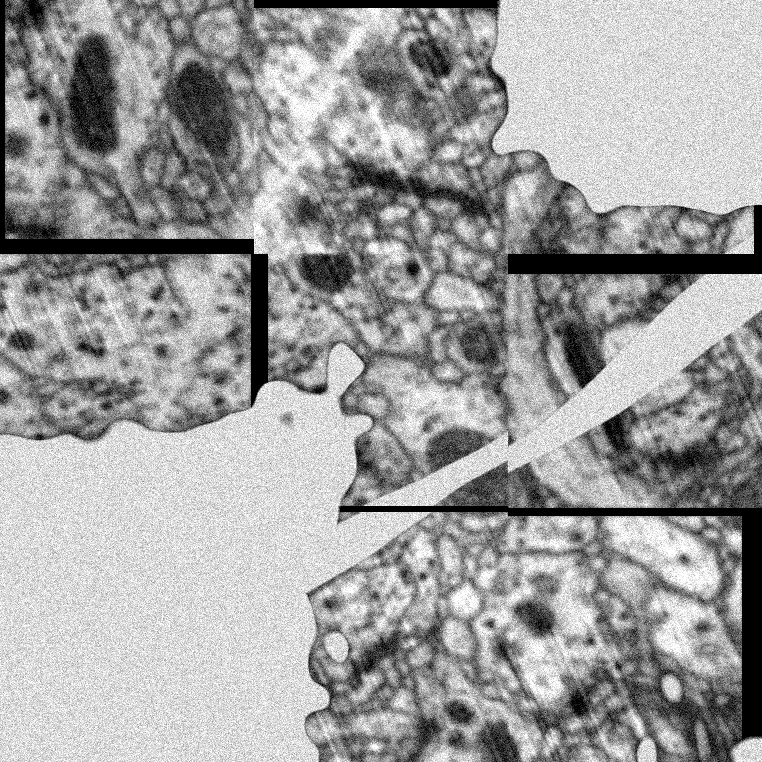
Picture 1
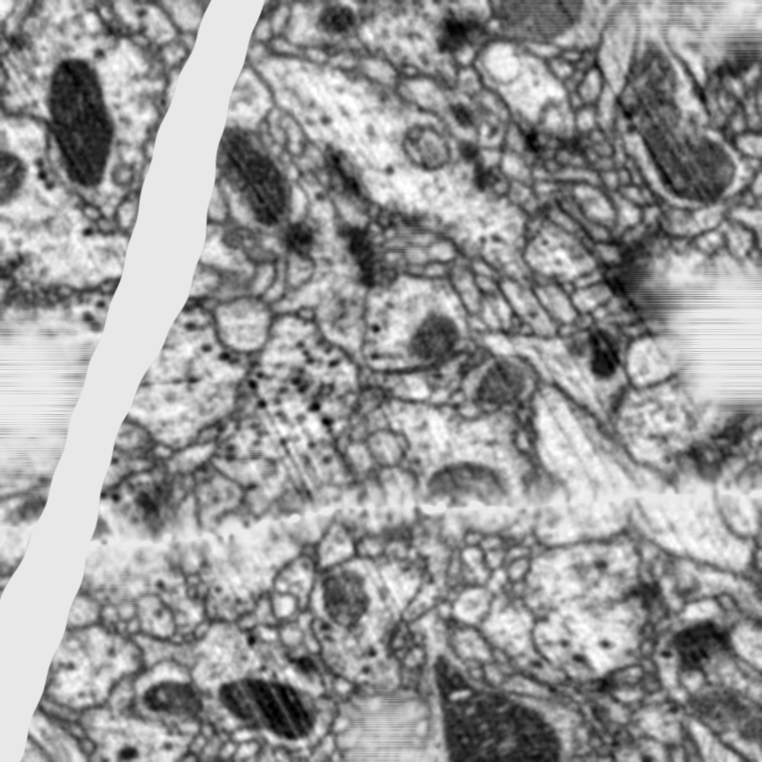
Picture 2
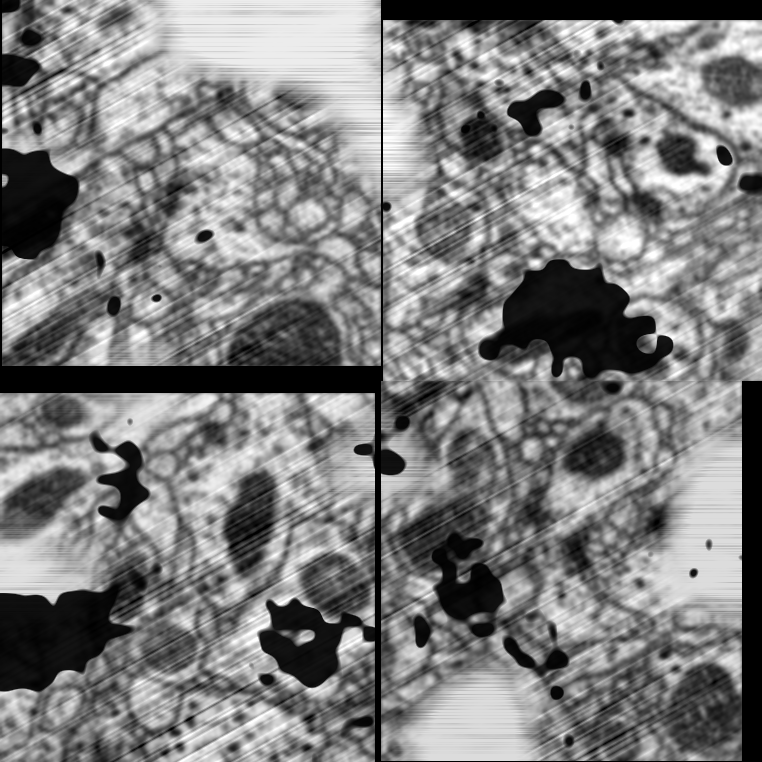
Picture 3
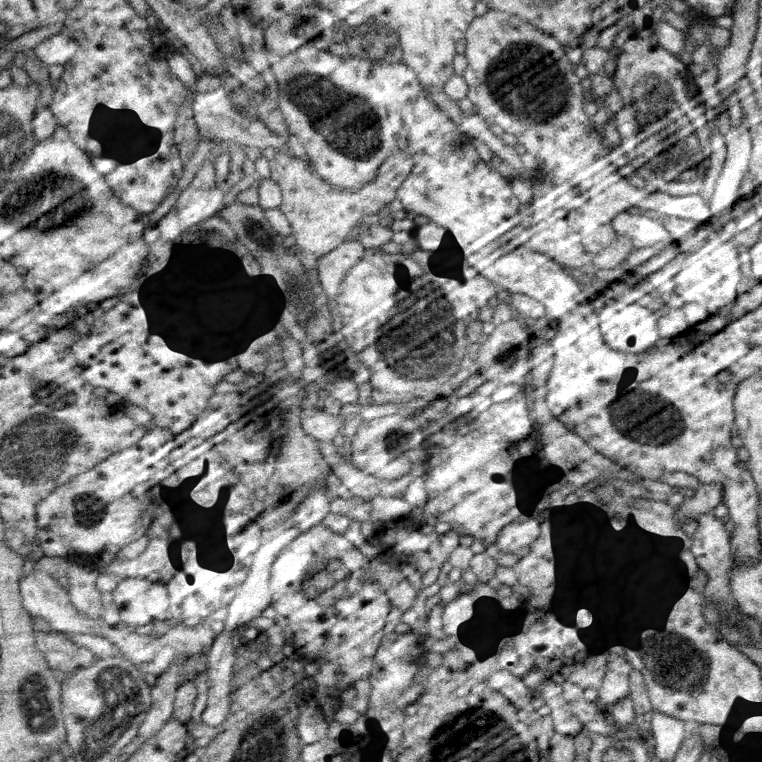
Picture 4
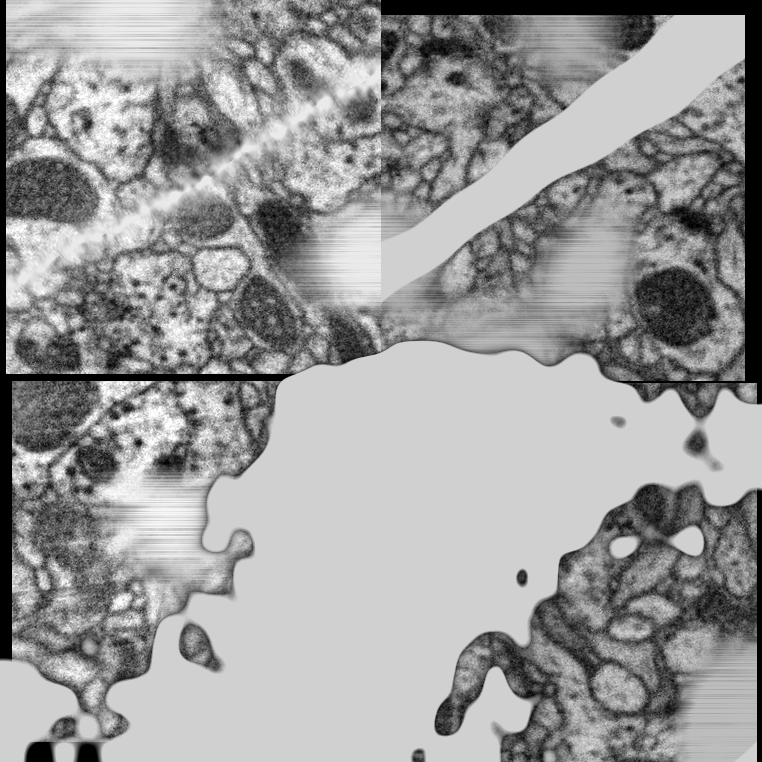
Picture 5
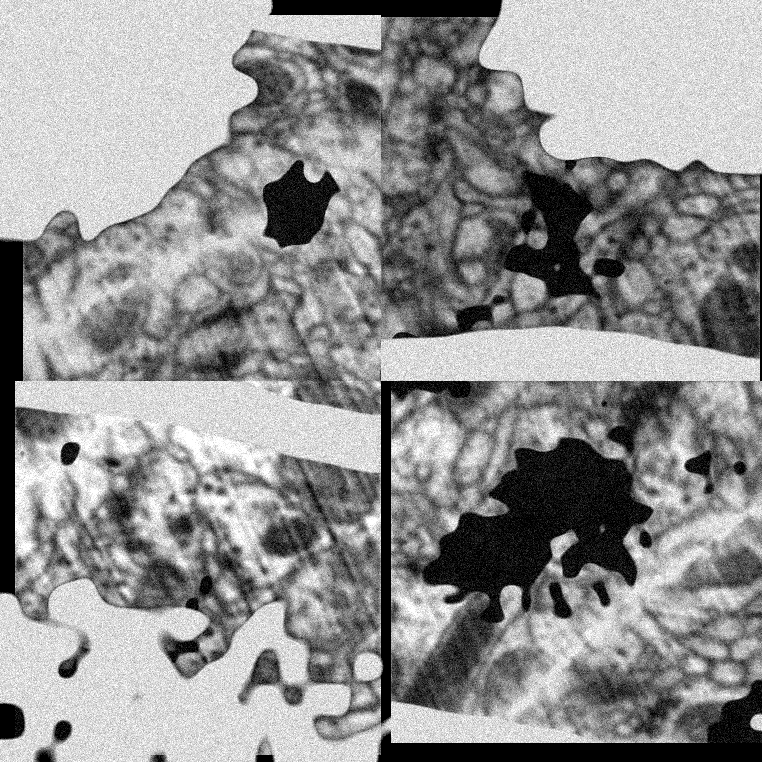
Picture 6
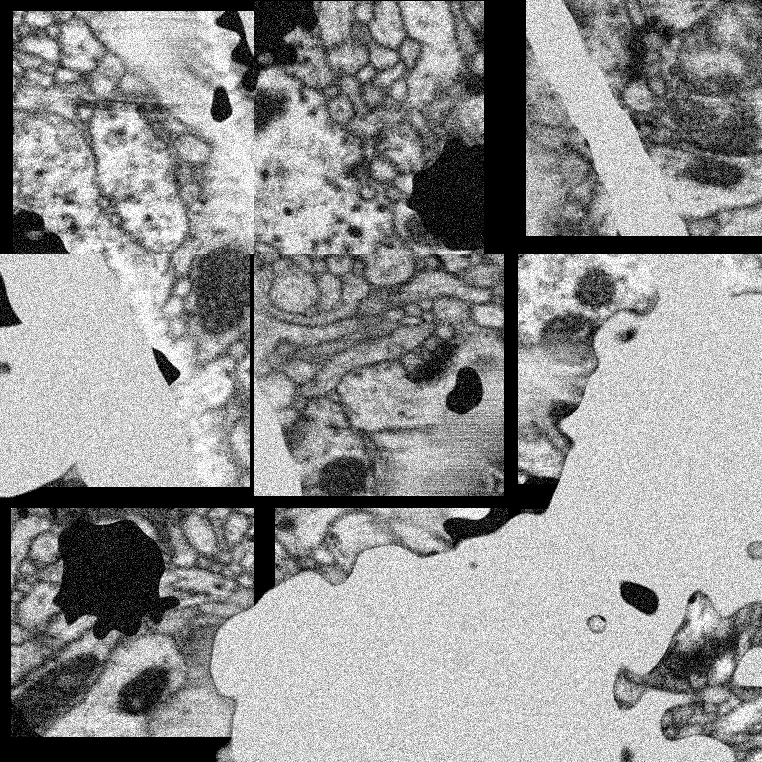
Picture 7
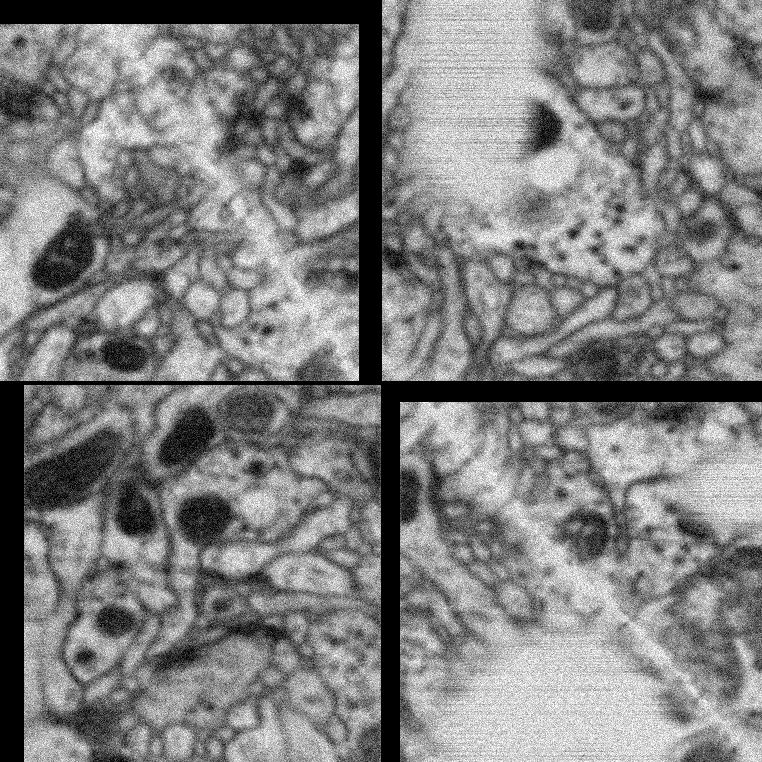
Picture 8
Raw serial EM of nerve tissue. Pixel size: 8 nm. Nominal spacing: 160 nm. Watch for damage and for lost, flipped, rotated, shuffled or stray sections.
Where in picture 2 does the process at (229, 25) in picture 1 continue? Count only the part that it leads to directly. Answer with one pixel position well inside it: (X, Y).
(246, 102)

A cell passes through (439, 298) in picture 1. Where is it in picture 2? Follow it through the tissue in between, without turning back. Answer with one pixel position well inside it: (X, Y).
(588, 365)

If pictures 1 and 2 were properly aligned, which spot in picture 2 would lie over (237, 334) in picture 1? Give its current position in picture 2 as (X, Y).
(269, 393)

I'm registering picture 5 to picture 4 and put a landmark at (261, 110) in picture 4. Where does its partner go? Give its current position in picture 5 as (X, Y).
(244, 88)

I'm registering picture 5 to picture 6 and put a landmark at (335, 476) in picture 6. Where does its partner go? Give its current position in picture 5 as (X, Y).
(50, 402)

